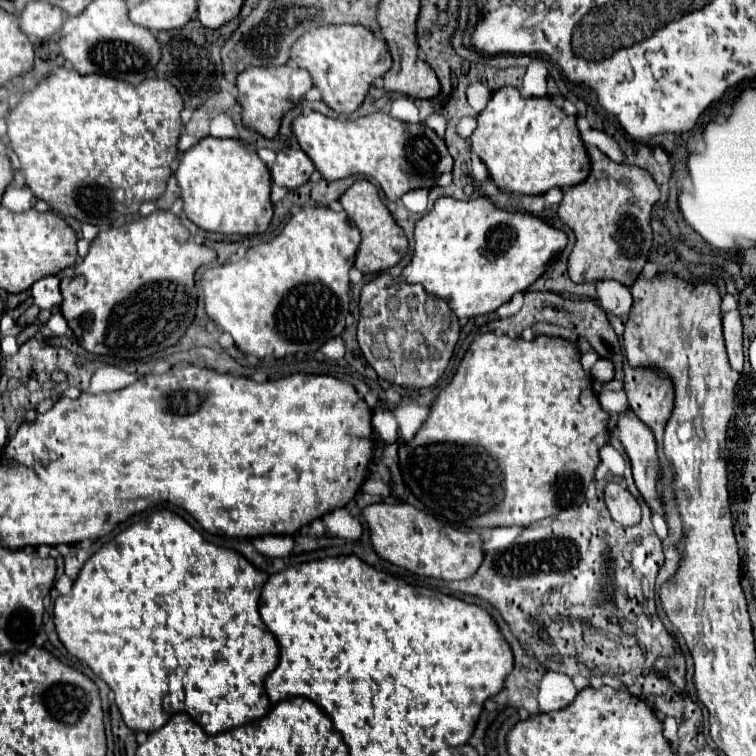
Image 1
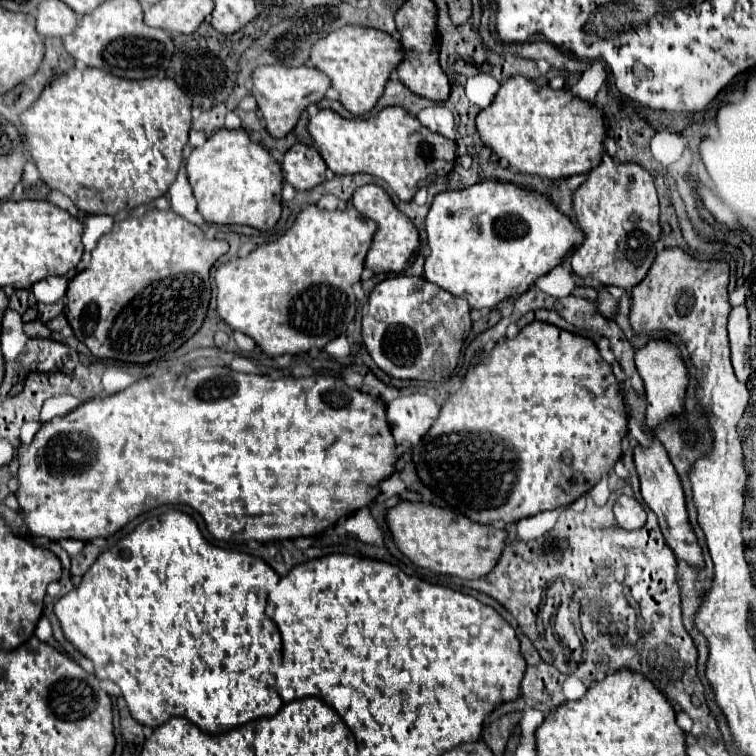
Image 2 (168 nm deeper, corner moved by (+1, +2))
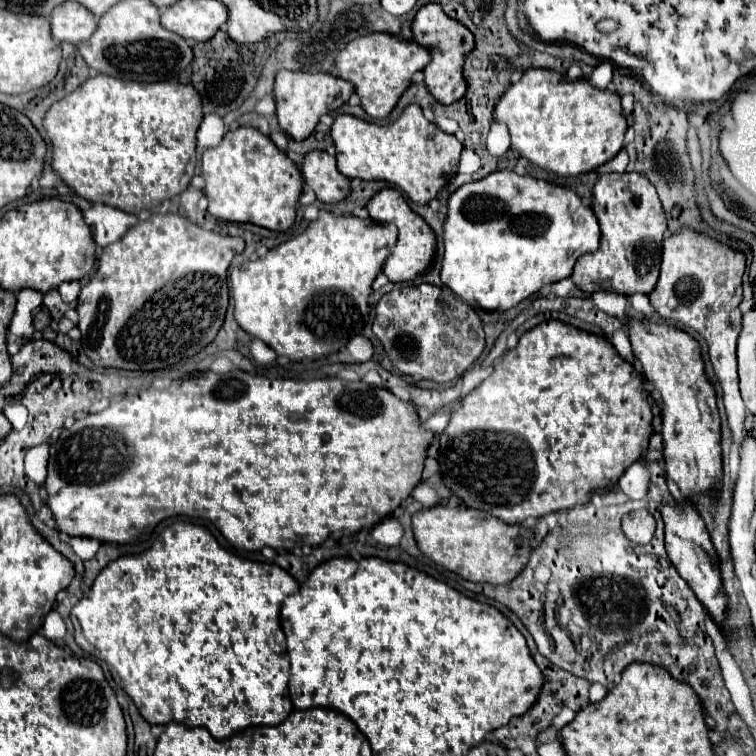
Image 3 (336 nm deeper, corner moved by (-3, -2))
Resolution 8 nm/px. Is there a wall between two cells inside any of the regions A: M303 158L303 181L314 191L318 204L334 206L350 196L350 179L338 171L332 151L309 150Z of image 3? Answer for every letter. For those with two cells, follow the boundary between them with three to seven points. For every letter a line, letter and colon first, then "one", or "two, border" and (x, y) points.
A: one

